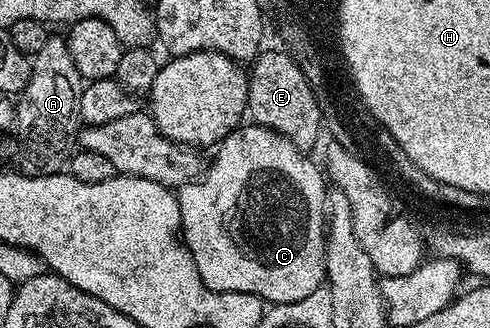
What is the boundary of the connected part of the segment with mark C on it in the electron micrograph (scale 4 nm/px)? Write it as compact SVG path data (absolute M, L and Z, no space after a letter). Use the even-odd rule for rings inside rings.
M239 125L235 131L228 133L222 142L217 144L213 152L214 160L209 160L203 174L199 175L193 183L185 183L177 188L176 194L180 205L180 221L182 222L182 237L187 249L190 250L192 261L200 273L202 283L210 291L235 291L236 293L252 293L259 295L267 304L290 303L303 301L318 287L323 286L326 278L326 192L328 190L324 171L309 158L307 152L302 151L292 141L282 135L270 131L267 127L257 125Z

